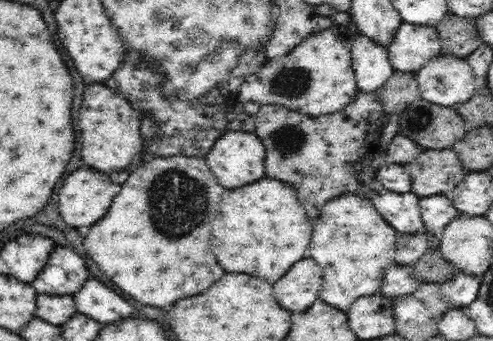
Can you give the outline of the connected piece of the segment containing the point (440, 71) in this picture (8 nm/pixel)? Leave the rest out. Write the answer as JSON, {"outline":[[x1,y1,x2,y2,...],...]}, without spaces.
{"outline":[[441,54,415,76,421,98,444,107,455,108,477,91,476,76,466,57]]}

